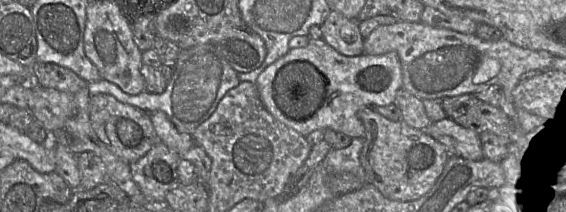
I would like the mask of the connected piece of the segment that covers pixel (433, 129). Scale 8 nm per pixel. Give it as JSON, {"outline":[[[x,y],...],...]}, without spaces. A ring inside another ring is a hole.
{"outline":[[[449,117],[438,122],[431,122],[425,131],[433,138],[448,135],[455,141],[454,154],[467,160],[479,161],[484,158],[481,147],[480,135],[457,124]]]}

